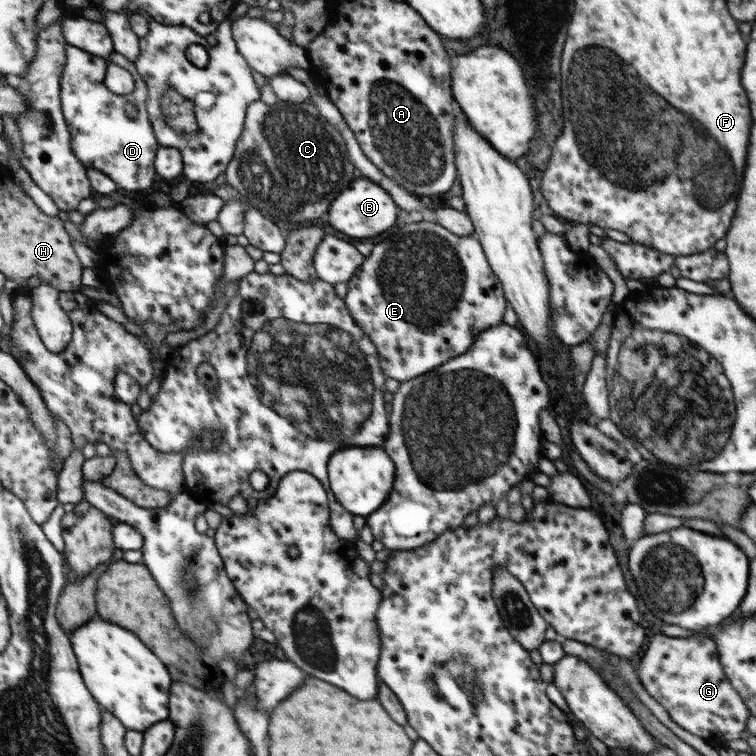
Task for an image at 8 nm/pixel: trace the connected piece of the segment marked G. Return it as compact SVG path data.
M704 633L688 638L654 634L638 662L638 679L648 694L664 706L682 730L710 740L738 740L751 715L743 698L726 679L715 641Z

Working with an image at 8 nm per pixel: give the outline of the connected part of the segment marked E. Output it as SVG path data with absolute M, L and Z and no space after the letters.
M425 219L422 222L406 224L396 234L392 234L390 238L386 238L382 244L376 244L370 255L365 257L364 262L356 269L352 278L348 280L347 295L343 300L355 323L363 330L363 334L376 346L382 372L387 378L394 378L394 380L398 380L400 383L426 374L429 370L448 362L451 358L461 356L464 352L468 352L472 348L476 336L482 331L503 323L503 314L507 309L507 300L503 286L501 285L500 279L494 274L490 263L487 261L485 252L477 237L474 234L458 236L438 223L426 221Z

